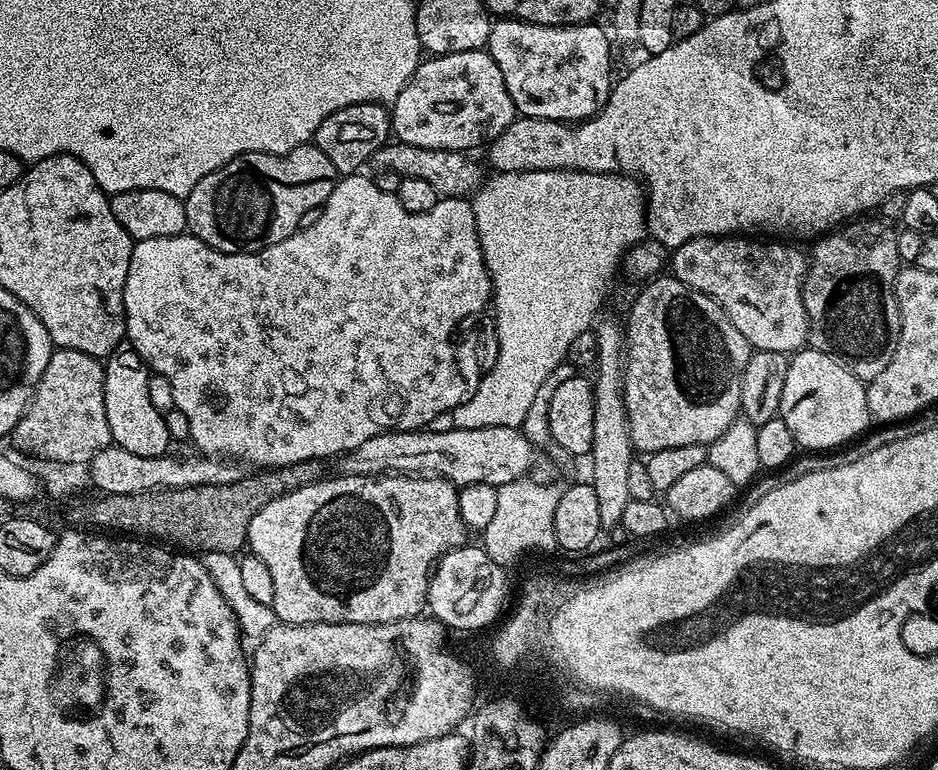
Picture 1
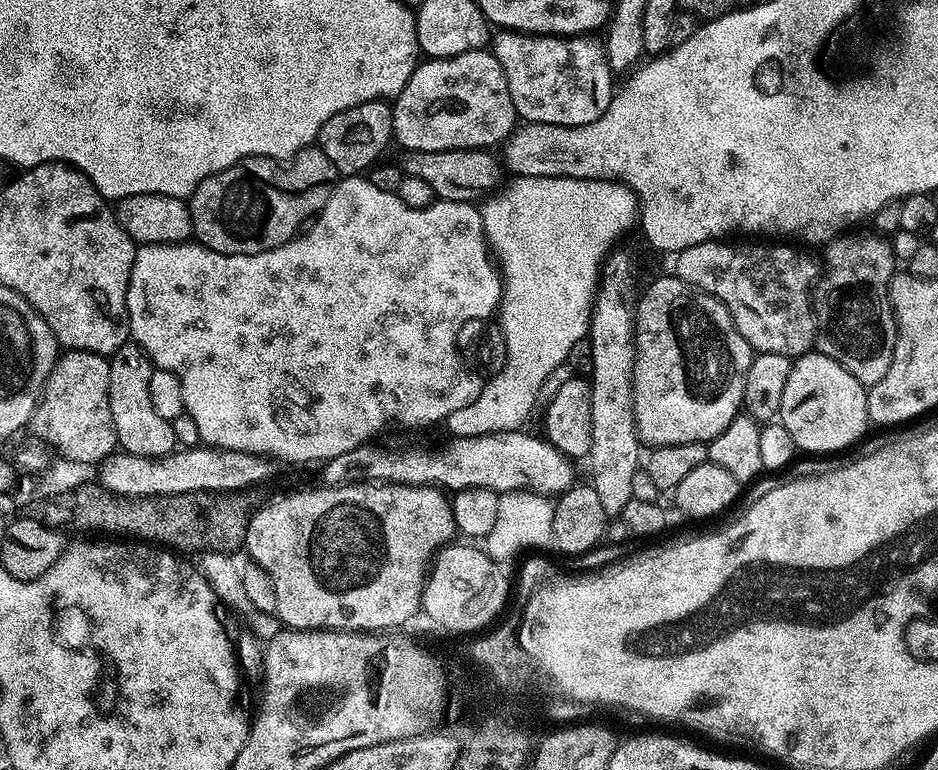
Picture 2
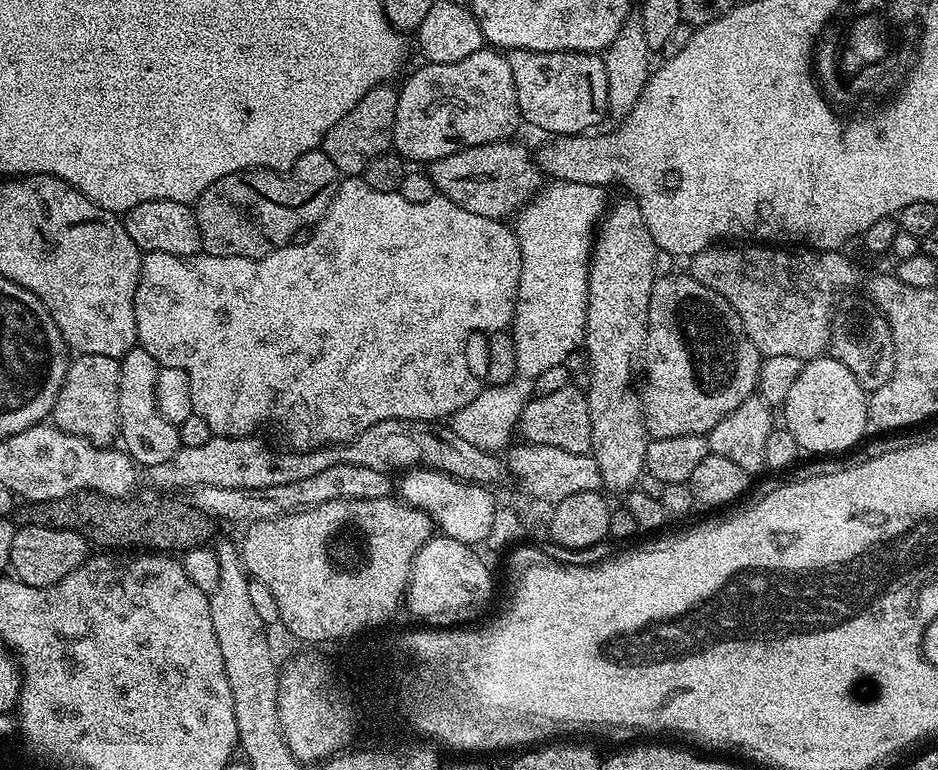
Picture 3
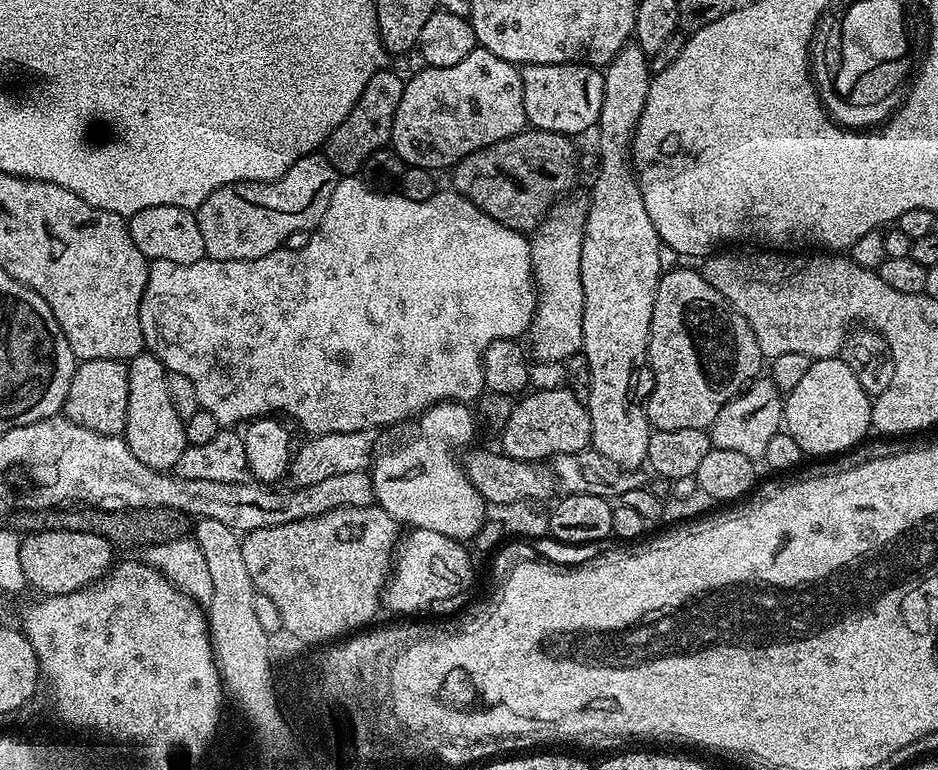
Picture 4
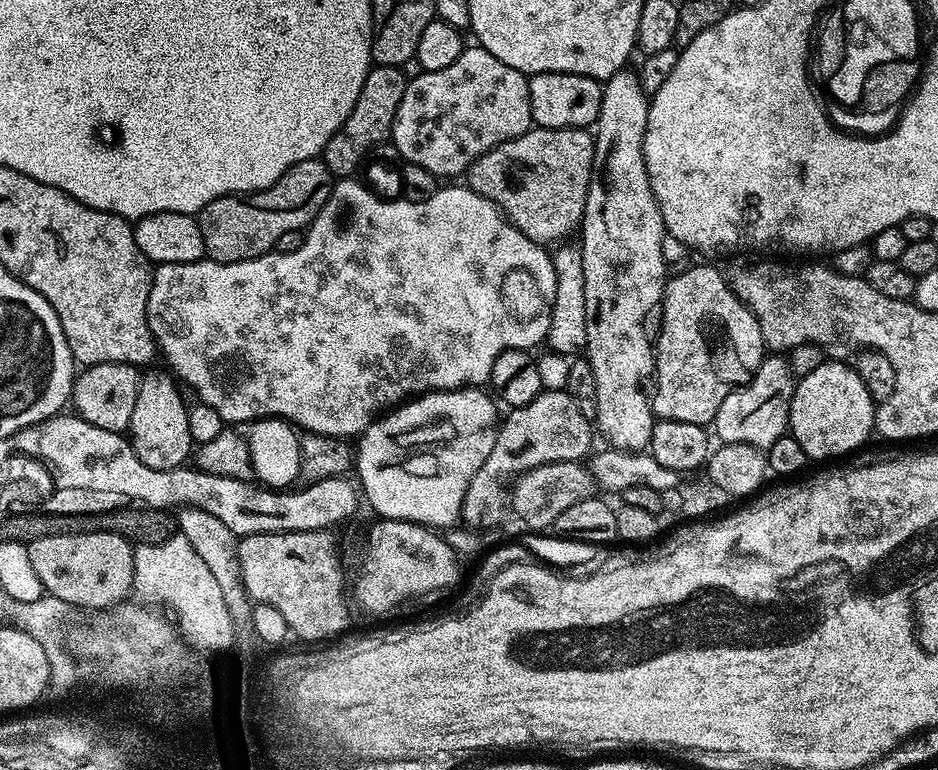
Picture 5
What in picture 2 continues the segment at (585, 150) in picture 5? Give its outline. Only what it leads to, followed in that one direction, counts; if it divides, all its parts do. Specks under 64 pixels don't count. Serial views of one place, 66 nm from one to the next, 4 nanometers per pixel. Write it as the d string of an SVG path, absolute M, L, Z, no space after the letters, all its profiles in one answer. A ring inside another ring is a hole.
M483 148L408 152L405 157L402 167L407 175L423 178L430 185L430 190L434 190L437 198L457 200L463 204L480 202L491 197L501 187L500 179L506 175L505 165L498 159L497 153Z

